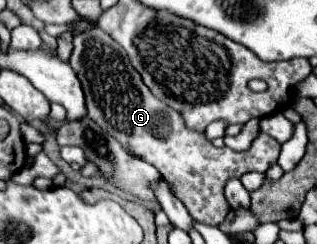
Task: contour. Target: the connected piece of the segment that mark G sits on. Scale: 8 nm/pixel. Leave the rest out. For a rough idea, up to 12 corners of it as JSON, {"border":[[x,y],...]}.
{"border":[[102,29],[74,35],[88,117],[152,163],[188,213],[220,225],[224,183],[280,143],[216,149],[152,95]]}

